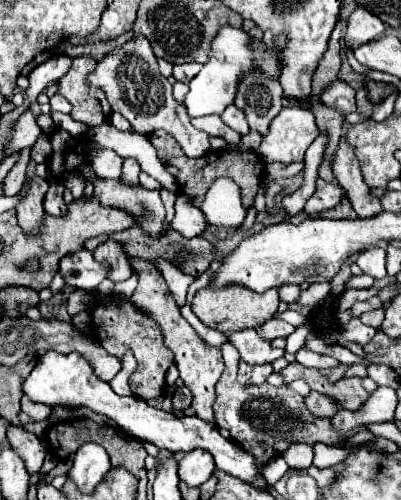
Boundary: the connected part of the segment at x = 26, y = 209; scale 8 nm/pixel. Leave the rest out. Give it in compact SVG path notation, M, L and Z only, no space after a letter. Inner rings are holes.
M34 177L30 191L26 193L26 197L16 207L18 223L26 235L38 235L40 233L40 225L46 217L46 211L44 211L46 191L48 191L48 181L42 177Z

